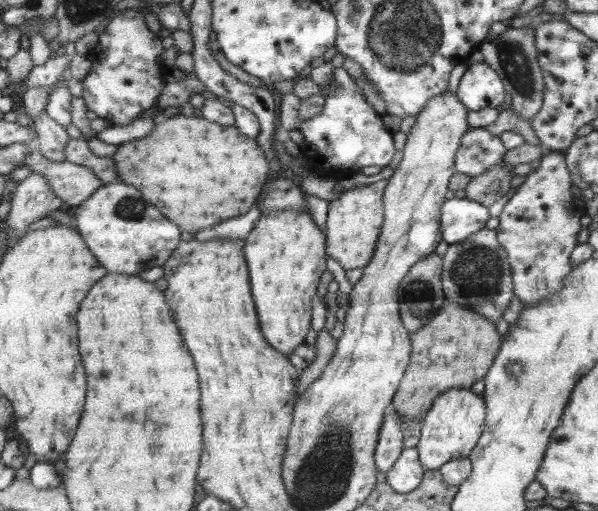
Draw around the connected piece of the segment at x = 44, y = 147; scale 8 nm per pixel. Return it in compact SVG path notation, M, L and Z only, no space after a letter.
M45 110L37 115L34 121L36 150L52 161L64 161L65 147L70 139L66 127L54 122L54 119L51 119Z

